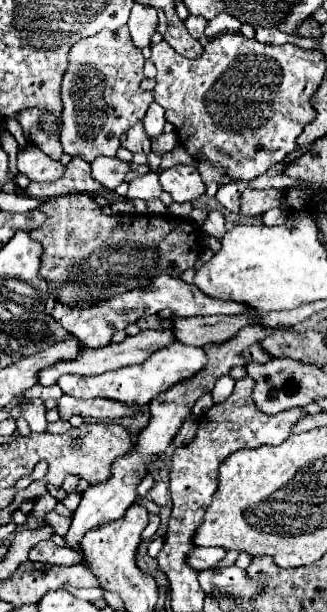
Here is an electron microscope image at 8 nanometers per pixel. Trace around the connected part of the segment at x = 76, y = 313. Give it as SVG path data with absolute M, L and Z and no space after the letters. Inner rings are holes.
M156 276L144 290L136 288L134 292L124 292L122 296L114 296L104 302L96 302L90 306L68 306L62 302L54 302L52 308L52 318L60 322L74 338L80 340L80 344L88 348L100 348L106 346L116 330L124 330L128 324L136 322L138 318L146 318L152 314L158 314L160 310L170 308L176 312L176 316L210 316L210 314L242 314L248 312L250 308L238 302L224 302L218 298L210 298L202 294L194 284L186 284L180 278L172 276Z

